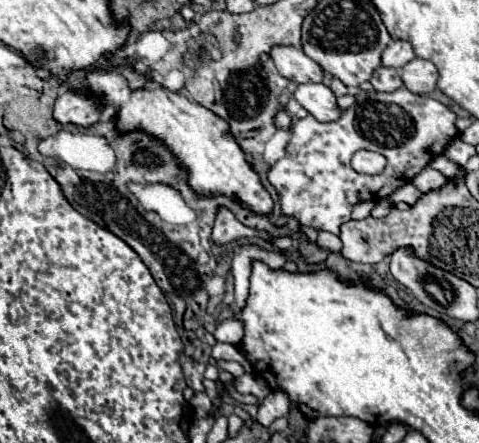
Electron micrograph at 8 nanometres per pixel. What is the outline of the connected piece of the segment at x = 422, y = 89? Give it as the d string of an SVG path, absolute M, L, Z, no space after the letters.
M413 59L401 69L401 79L411 93L429 95L437 85L437 67L425 59Z

